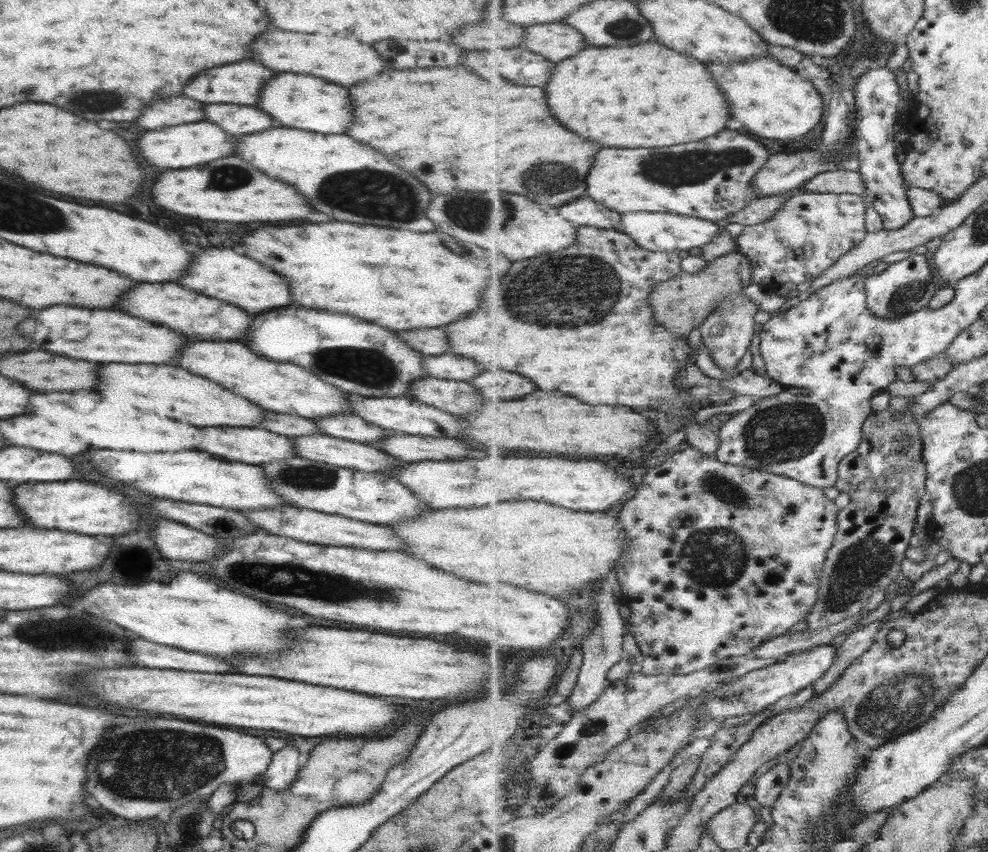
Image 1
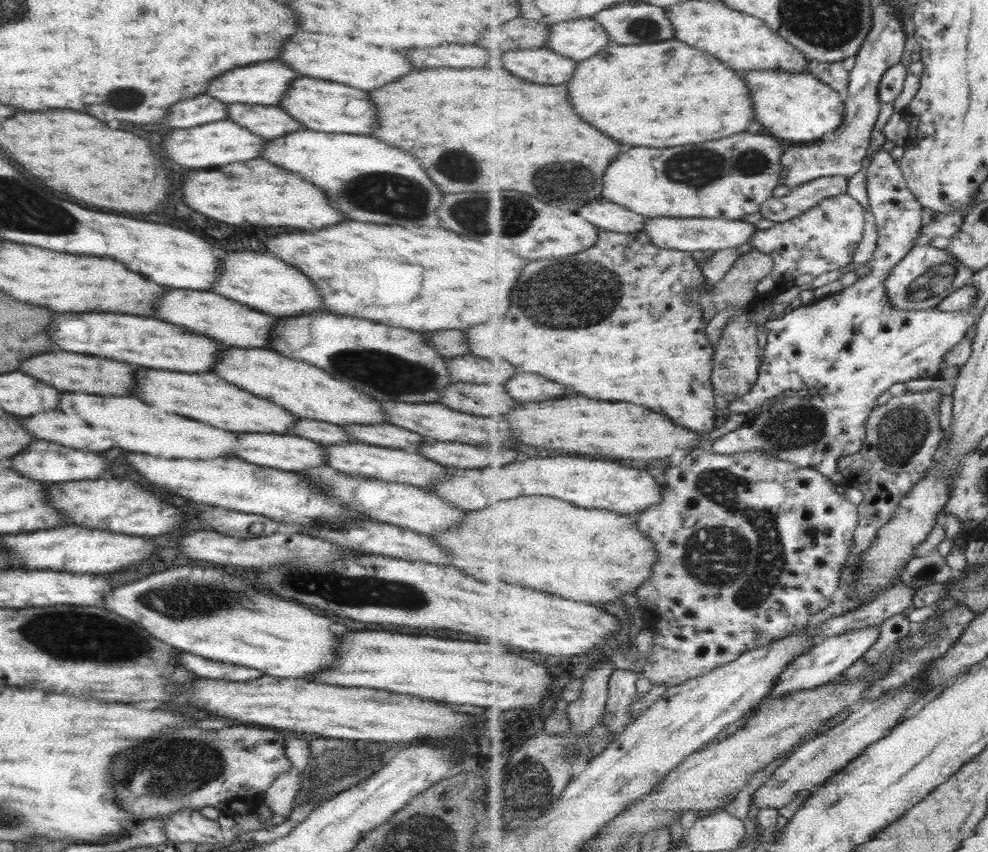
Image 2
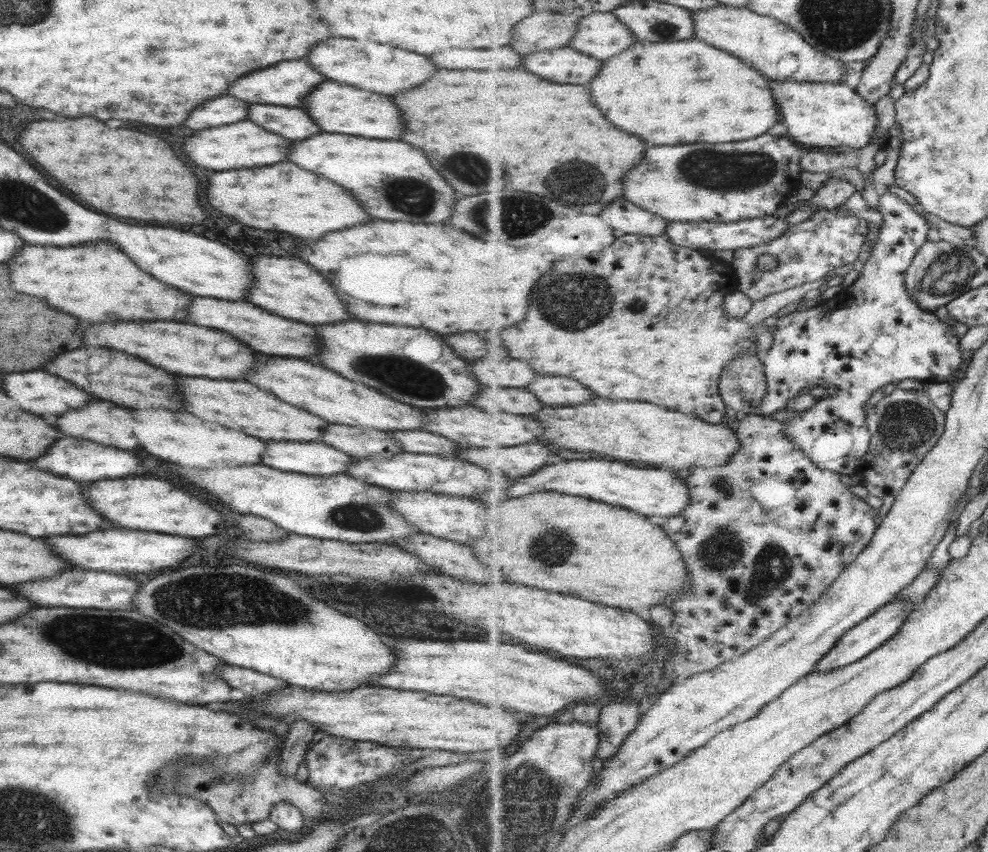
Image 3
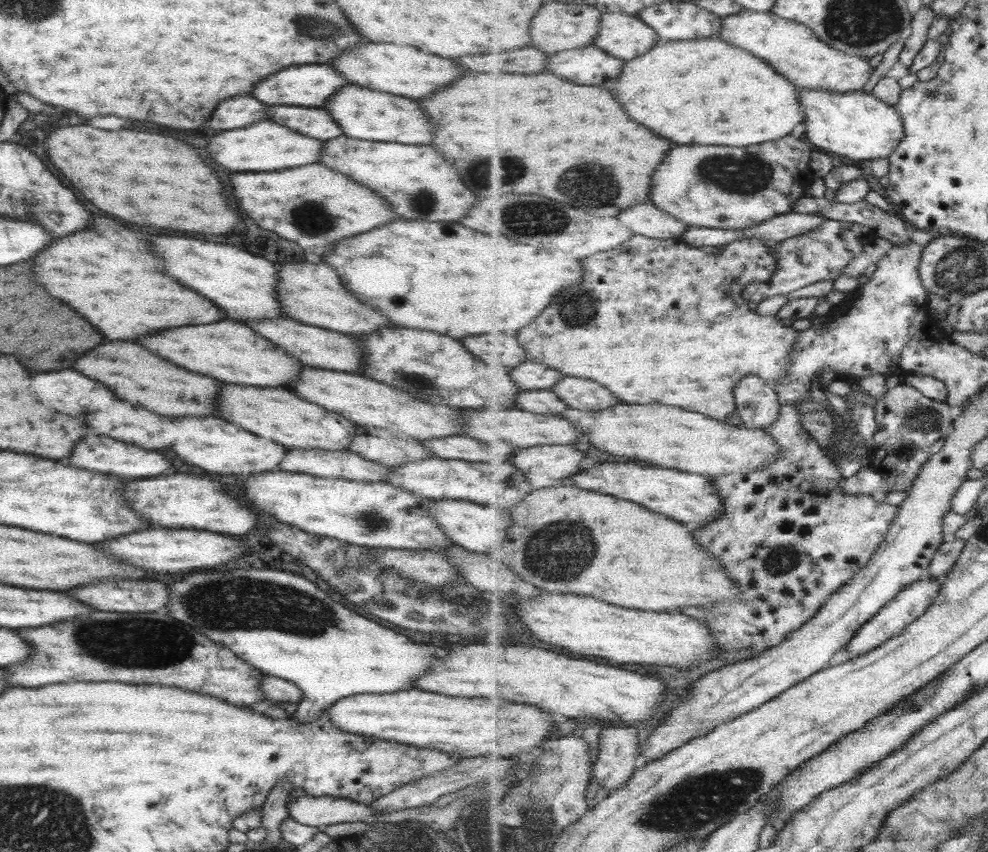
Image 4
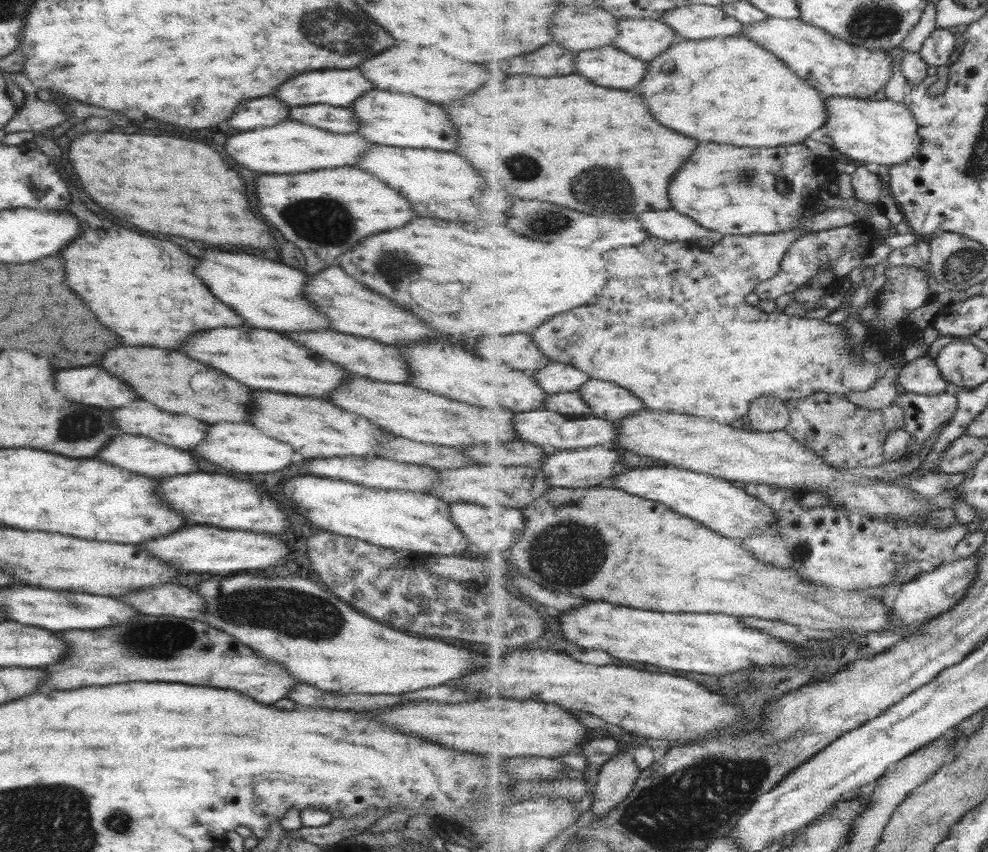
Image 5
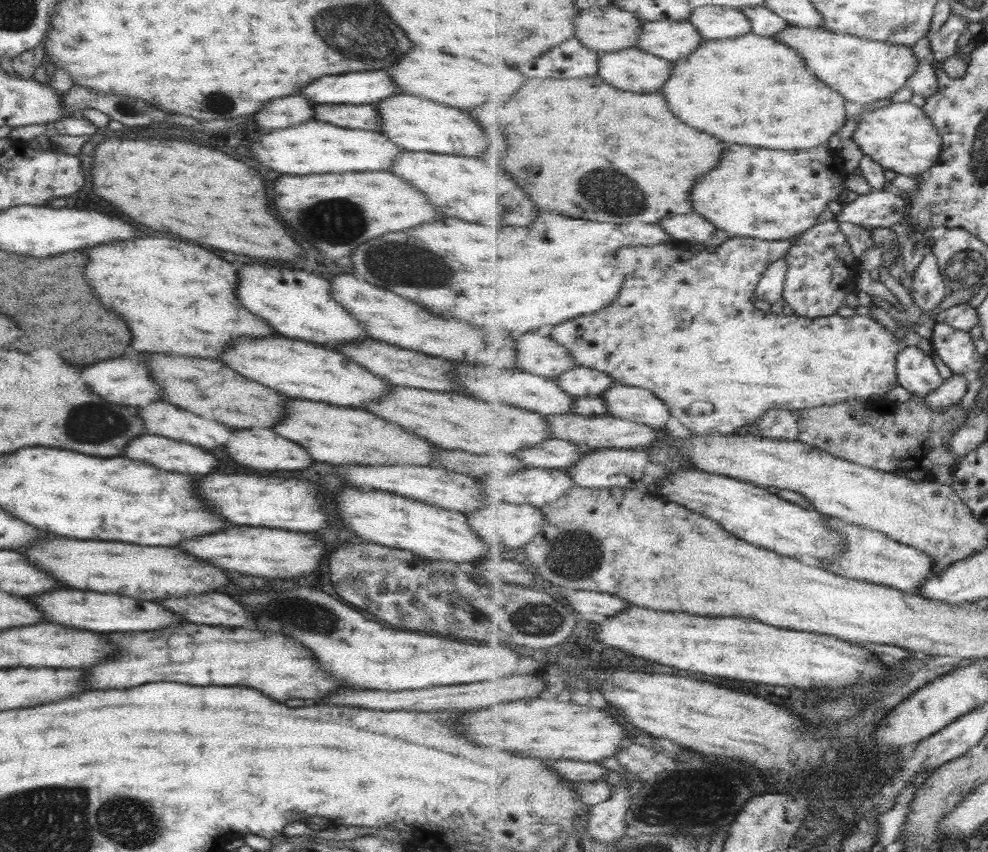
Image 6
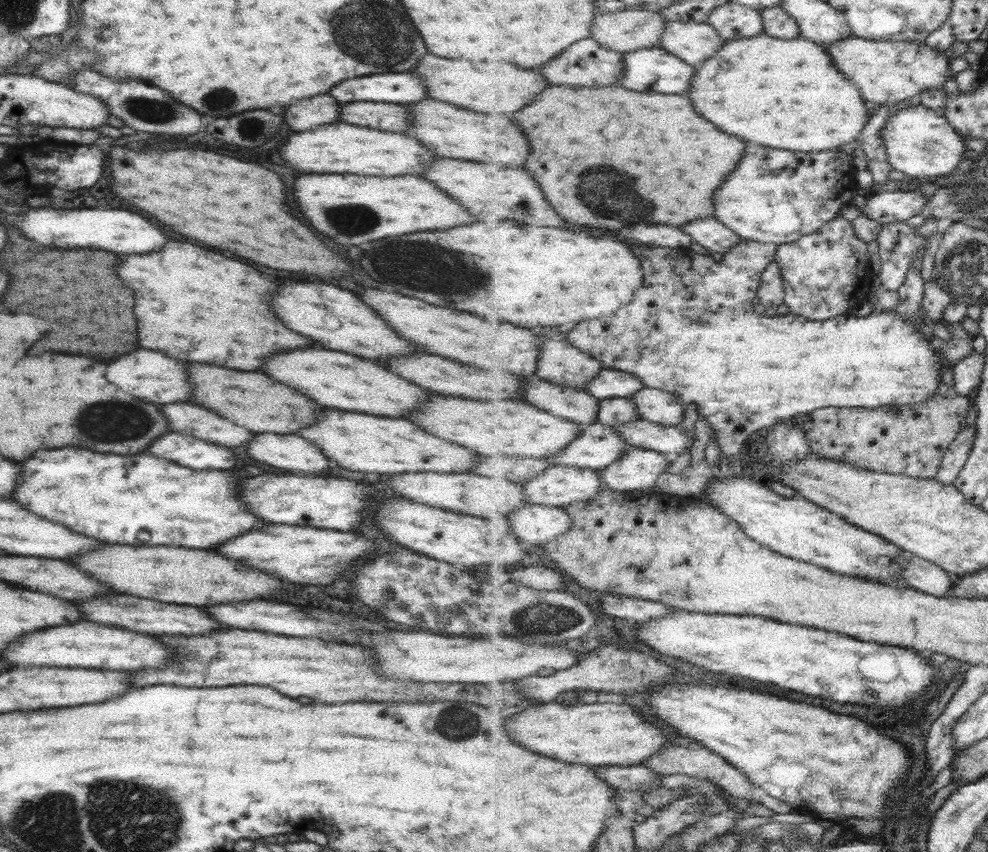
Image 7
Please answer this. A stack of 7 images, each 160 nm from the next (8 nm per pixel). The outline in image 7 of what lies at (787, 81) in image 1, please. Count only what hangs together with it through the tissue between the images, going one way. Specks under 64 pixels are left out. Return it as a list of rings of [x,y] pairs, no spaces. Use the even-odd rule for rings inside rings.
[[[920,102],[905,110],[895,111],[895,114],[889,118],[889,124],[884,126],[883,141],[887,145],[888,161],[895,170],[899,170],[903,175],[927,180],[929,177],[940,176],[940,183],[943,182],[943,174],[951,174],[961,161],[965,159],[967,152],[967,143],[961,133],[945,119],[945,116],[935,113],[932,109],[926,108]]]

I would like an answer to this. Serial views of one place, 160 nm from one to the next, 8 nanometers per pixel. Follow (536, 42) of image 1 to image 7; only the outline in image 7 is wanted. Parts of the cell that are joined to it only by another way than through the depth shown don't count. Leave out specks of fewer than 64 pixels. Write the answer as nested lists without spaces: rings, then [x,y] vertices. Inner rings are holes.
[[[671,22],[666,24],[660,47],[681,57],[687,64],[699,66],[725,46],[725,40],[707,22]]]

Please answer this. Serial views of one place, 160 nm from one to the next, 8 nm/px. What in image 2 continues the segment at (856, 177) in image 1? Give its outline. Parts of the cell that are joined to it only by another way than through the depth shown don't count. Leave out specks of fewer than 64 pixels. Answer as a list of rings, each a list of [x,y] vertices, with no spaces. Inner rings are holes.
[[[822,176],[792,188],[788,195],[773,197],[761,204],[760,215],[768,221],[783,223],[817,207],[829,197],[847,194],[846,176]]]

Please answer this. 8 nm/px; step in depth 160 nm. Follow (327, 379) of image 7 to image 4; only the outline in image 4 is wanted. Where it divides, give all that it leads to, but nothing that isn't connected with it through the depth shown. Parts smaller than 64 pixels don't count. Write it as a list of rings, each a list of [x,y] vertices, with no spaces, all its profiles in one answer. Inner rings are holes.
[[[223,320],[213,324],[199,326],[181,326],[167,328],[149,336],[137,338],[137,344],[159,354],[167,362],[185,368],[189,372],[197,372],[227,384],[243,384],[243,386],[283,386],[287,384],[299,370],[301,364],[295,362],[285,352],[279,352],[269,342],[261,340],[261,336],[253,334],[243,324]]]

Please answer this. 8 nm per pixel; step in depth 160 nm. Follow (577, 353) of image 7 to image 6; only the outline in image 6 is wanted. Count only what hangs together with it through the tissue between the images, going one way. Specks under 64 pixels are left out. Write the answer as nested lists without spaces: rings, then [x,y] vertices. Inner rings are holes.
[[[529,332],[515,339],[517,366],[520,370],[555,379],[579,366],[575,357],[550,336],[539,336]]]

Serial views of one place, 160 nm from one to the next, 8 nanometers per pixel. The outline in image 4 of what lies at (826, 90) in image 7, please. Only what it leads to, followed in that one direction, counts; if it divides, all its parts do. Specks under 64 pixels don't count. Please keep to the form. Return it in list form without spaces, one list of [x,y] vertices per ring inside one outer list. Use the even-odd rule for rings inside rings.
[[[719,37],[660,42],[649,50],[648,53],[628,60],[625,63],[625,68],[623,68],[623,73],[621,73],[621,80],[617,78],[615,82],[611,82],[607,86],[615,94],[615,97],[621,100],[623,108],[627,110],[627,114],[633,120],[645,124],[647,128],[651,128],[659,136],[665,136],[665,138],[669,138],[671,142],[677,142],[677,144],[701,144],[705,146],[721,144],[721,146],[743,148],[753,146],[753,144],[763,144],[767,140],[771,142],[771,140],[777,140],[777,138],[785,138],[785,136],[791,134],[791,131],[797,124],[805,124],[807,122],[805,113],[803,113],[803,105],[801,105],[801,95],[799,95],[801,88],[791,83],[787,77],[779,73],[777,69],[773,68],[773,65],[765,62],[761,57]]]

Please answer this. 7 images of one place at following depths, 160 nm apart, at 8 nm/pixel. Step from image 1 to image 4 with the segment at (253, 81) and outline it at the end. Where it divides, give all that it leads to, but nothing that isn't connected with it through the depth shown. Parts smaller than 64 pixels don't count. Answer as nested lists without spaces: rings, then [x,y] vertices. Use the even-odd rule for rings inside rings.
[[[301,64],[301,66],[287,66],[275,74],[265,76],[265,80],[259,80],[253,90],[251,96],[255,100],[259,100],[261,104],[273,106],[273,104],[285,104],[285,106],[303,106],[303,108],[319,108],[323,106],[323,102],[339,88],[343,86],[345,80],[341,80],[333,68],[329,66],[321,66],[321,64]]]

